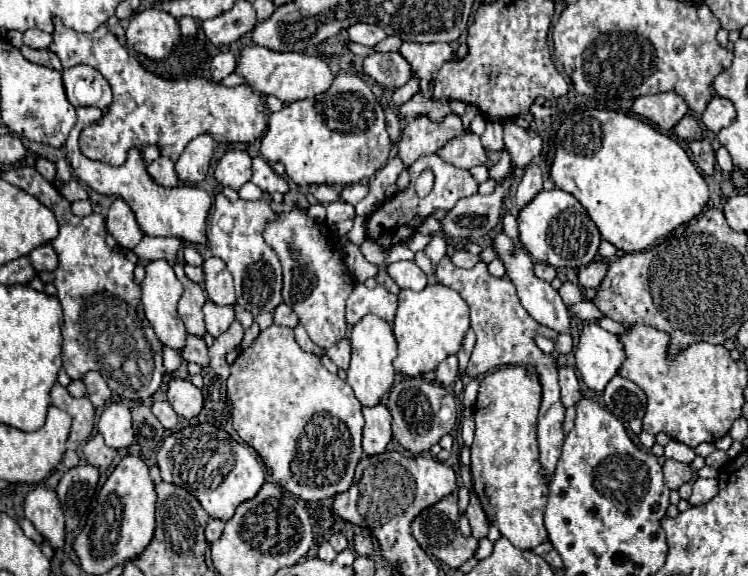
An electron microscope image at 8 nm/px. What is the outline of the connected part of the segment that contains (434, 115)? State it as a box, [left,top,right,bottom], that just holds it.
[400,92,451,120]

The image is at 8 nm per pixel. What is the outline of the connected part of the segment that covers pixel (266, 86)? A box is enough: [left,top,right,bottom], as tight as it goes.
[235,44,335,104]

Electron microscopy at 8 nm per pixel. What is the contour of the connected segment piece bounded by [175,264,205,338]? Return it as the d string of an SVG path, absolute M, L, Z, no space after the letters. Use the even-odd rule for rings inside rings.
M175 264L175 274L183 284L183 296L179 300L179 316L185 322L187 332L201 338L205 334L205 322L203 322L203 312L201 312L205 304L203 288L185 276L183 264Z

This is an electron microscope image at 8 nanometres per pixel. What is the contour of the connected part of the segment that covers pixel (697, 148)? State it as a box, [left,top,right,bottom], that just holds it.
[689,140,715,176]

